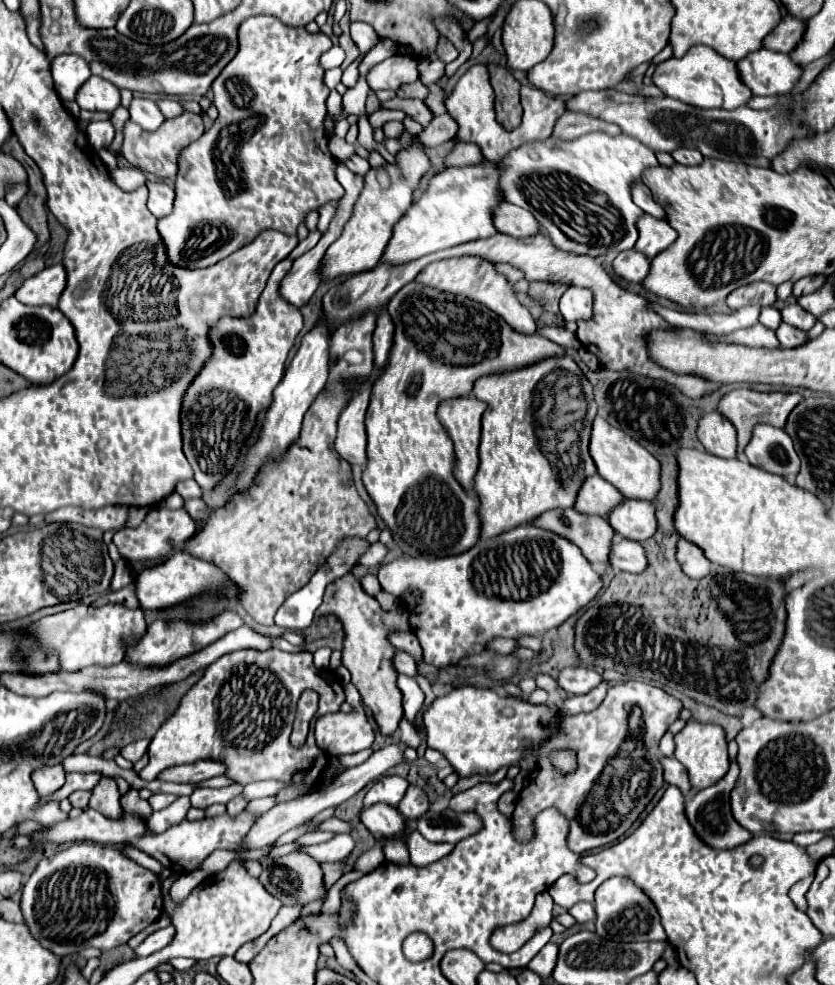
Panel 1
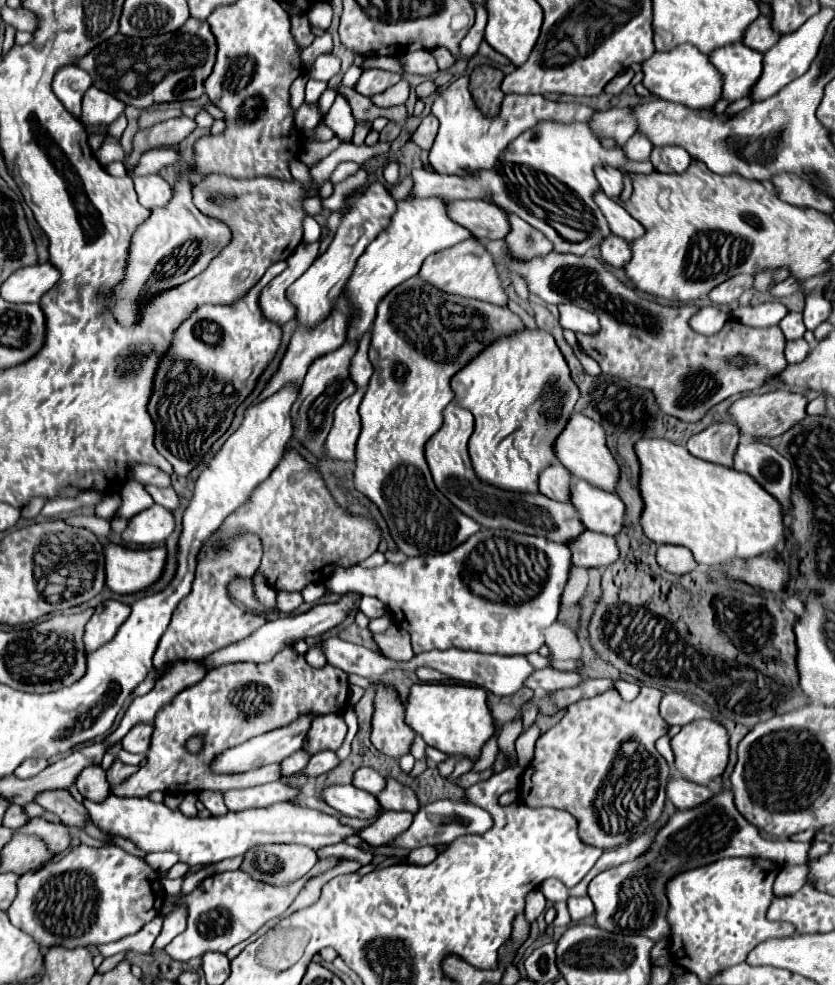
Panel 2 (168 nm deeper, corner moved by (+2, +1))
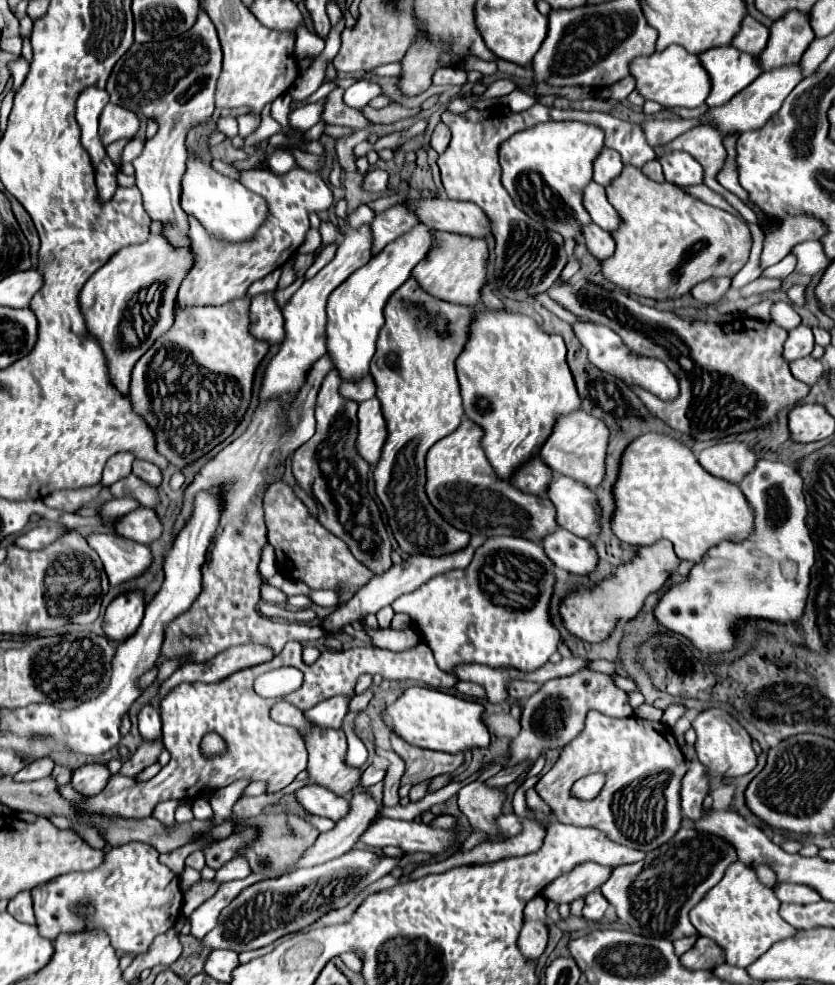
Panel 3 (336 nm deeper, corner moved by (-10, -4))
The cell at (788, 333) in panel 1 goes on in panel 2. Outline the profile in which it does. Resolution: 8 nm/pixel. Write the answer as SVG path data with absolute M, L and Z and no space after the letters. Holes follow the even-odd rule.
M804 338L802 340L792 340L792 342L786 342L784 354L786 354L788 364L798 364L810 354L810 346L808 346L808 342Z

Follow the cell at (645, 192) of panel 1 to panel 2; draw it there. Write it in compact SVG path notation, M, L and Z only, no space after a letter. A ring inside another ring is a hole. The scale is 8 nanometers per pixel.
M596 166L594 176L596 176L602 192L606 192L608 198L618 198L622 194L622 176L624 174L618 168Z

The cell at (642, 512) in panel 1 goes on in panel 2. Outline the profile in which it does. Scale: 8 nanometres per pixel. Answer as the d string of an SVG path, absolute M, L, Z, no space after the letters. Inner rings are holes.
M574 480L570 486L570 504L576 508L578 518L582 522L582 526L586 530L592 532L600 532L600 534L608 534L608 536L616 536L622 528L622 518L624 518L624 504L622 500L618 500L618 496L614 496L612 492L594 488L592 484L588 484L586 480Z

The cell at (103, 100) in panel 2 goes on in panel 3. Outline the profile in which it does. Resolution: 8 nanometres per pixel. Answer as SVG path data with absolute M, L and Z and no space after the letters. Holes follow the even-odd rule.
M108 103L100 115L100 137L102 137L102 143L104 145L110 145L112 141L116 139L122 139L122 137L128 137L132 139L138 131L138 117L136 113L120 107L120 105L114 105L114 103Z

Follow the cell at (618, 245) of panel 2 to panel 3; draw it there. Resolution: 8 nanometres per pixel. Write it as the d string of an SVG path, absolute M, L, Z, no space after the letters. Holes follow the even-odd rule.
M586 225L582 227L582 233L584 233L584 239L586 239L586 245L588 245L588 251L598 257L600 261L610 257L610 253L614 253L614 239L610 237L608 231L600 229L598 225Z

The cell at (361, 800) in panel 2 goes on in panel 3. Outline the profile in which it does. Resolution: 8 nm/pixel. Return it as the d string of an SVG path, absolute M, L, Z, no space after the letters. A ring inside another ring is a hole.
M306 785L296 791L298 801L314 815L328 817L332 821L338 821L344 817L350 809L348 797L338 797L334 791L322 787L322 785Z

